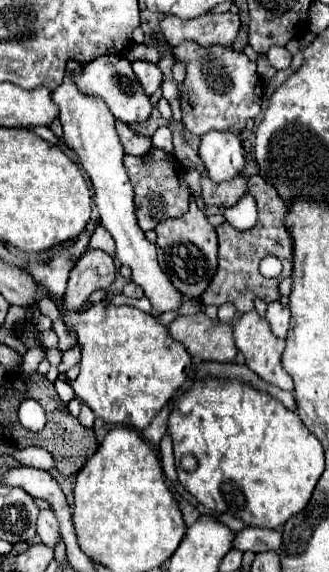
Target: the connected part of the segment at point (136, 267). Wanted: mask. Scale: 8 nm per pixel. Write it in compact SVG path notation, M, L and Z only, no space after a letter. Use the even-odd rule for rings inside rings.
M68 61L64 83L52 93L52 101L60 109L58 119L62 121L62 127L64 127L62 139L66 141L66 147L76 151L84 171L90 175L90 181L94 185L94 203L100 211L102 227L116 241L116 261L120 265L128 265L132 273L138 273L138 279L142 279L140 287L144 289L144 295L150 299L156 313L178 311L182 307L182 293L170 283L170 279L160 269L158 259L156 259L156 245L144 237L144 231L140 229L136 221L134 189L124 169L124 147L116 133L114 117L108 111L108 107L100 101L100 97L88 97L80 93L76 85L72 85L70 75L76 69L80 69L80 65L76 61ZM148 279L154 279L154 283Z

